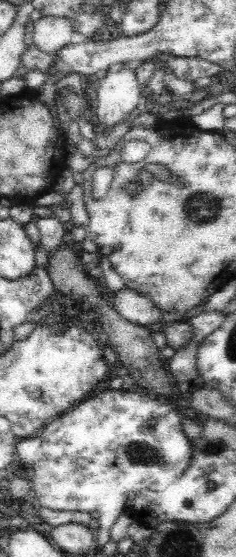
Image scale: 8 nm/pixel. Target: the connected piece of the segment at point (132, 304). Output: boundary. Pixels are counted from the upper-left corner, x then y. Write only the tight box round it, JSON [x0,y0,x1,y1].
[113,286,166,326]

